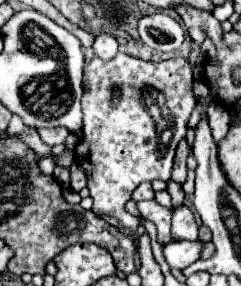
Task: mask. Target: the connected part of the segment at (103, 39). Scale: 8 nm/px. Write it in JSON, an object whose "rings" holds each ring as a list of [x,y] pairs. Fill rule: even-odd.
{"rings":[[[98,35],[94,39],[94,55],[104,59],[104,61],[110,61],[114,55],[118,53],[118,41],[112,37],[112,35]]]}

